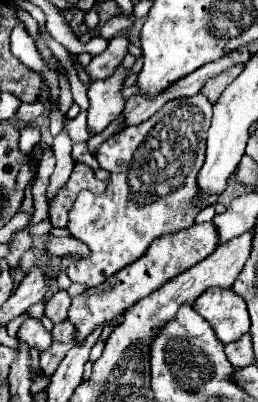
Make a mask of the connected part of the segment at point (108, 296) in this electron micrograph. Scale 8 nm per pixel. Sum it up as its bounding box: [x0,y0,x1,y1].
[69,222,219,342]

